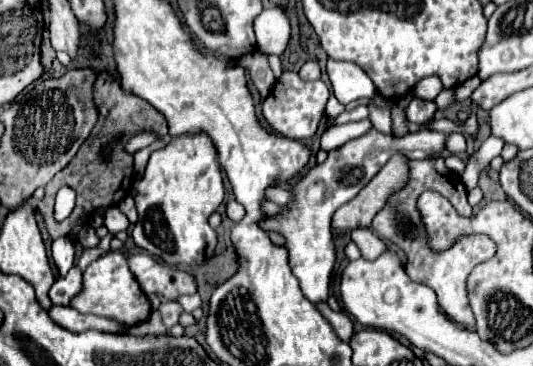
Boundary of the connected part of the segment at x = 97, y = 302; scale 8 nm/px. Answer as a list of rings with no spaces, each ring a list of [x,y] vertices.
[[[106,252],[96,262],[92,262],[84,270],[84,288],[71,302],[71,306],[81,313],[92,313],[97,316],[113,320],[120,320],[124,324],[140,324],[148,320],[150,304],[142,288],[138,286],[134,274],[130,272],[126,258],[122,252]]]

